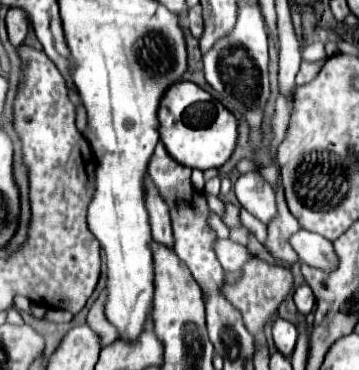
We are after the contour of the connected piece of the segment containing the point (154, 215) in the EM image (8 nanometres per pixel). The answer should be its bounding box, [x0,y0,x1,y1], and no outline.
[147,180,173,248]

